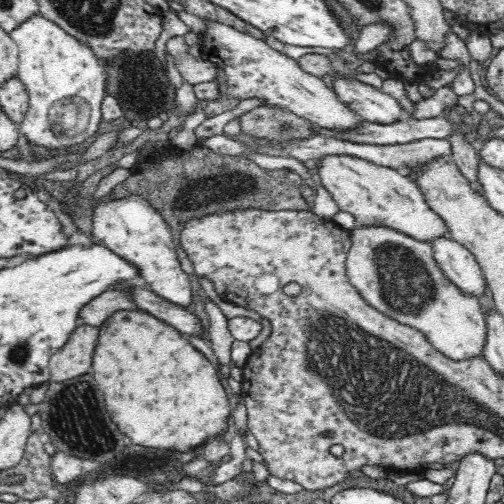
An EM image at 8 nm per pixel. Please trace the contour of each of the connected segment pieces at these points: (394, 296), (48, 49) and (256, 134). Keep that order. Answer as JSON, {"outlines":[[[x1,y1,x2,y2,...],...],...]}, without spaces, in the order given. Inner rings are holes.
{"outlines":[[[383,224,355,225,350,230,346,272,367,304,386,316,417,328,451,360,483,354,486,321,476,296,462,292,437,265,432,247]],[[40,12,29,17,10,30,9,36,19,47,17,77,23,82,29,94,29,108,24,121,19,125,19,131,26,135,26,138,38,146,47,146,50,149,57,149,59,146,76,146,84,140,99,135,101,122,101,106,106,92,106,72,102,60,90,47,82,45,74,36,68,34,56,22,46,19]],[[258,107,239,118,242,131,251,138,267,138,280,142,314,135,312,123,284,110]]]}

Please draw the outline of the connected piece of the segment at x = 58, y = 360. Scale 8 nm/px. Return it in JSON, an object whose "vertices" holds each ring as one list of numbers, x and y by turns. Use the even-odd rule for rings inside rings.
{"vertices":[[80,323,74,329,68,342,50,357,50,381,64,382,90,372,98,332,98,328,91,324]]}

